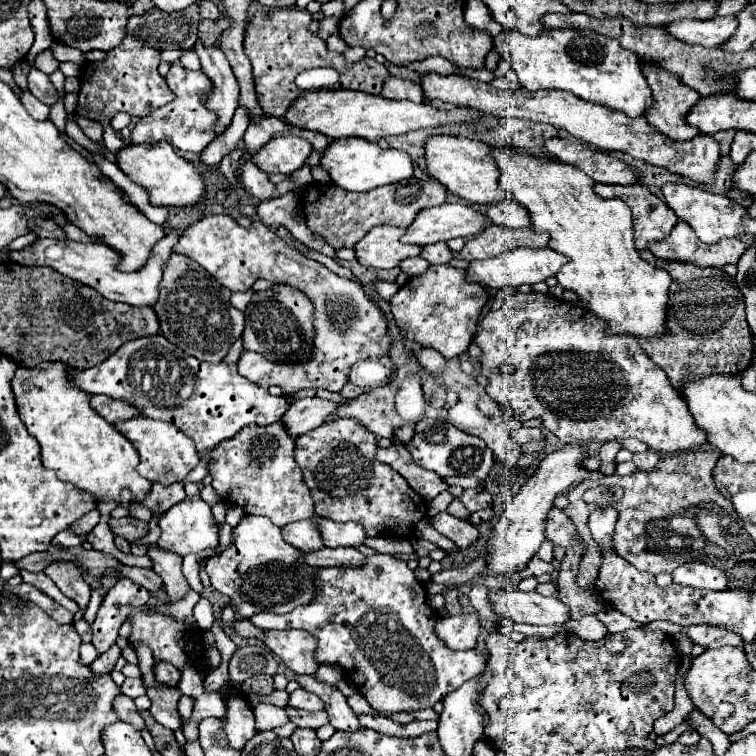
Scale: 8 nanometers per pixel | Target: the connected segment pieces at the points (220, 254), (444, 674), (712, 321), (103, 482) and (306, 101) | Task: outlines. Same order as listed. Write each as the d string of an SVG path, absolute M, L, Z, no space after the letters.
M228 214L204 216L202 220L184 228L174 250L196 260L232 292L250 290L258 278L264 278L270 282L286 282L310 298L316 316L316 344L308 364L276 364L258 352L242 350L238 372L254 384L264 388L280 386L282 394L286 396L296 394L302 388L340 392L348 382L348 368L352 368L354 362L372 356L388 356L390 352L392 338L388 334L388 320L364 292L362 284L342 278L330 272L326 266L304 258L298 250L290 248L284 240L270 232L260 220L254 220L248 228L242 228Z
M384 554L366 556L364 564L358 568L346 566L328 566L316 570L316 600L306 604L304 608L294 608L284 616L272 612L258 612L250 618L262 630L288 630L302 628L318 638L316 658L318 662L338 664L344 674L352 680L356 690L368 700L370 708L376 712L414 712L434 706L438 700L454 692L466 680L472 680L480 672L484 672L488 658L480 656L476 650L452 650L448 648L434 632L434 624L438 620L438 612L434 612L426 602L424 586L414 578L412 570L408 570L404 560Z
M650 250L640 252L640 256L672 276L666 316L668 336L660 340L638 340L652 362L668 374L672 386L680 390L680 384L698 380L700 376L738 374L746 370L754 360L754 344L742 308L742 292L734 278L722 268L696 268L696 264L660 260Z
M44 362L32 370L18 368L16 376L12 380L12 390L16 396L16 406L20 412L22 422L26 424L28 432L40 442L42 446L42 464L56 472L56 476L64 482L74 484L80 490L92 492L98 500L102 498L114 498L120 504L120 490L130 488L136 502L140 502L150 492L150 484L146 478L142 478L136 472L138 466L138 452L128 442L128 438L114 428L114 424L106 422L92 406L90 406L90 394L76 388L68 364L56 364L56 362Z
M316 90L316 92L304 92L292 108L288 108L284 122L292 128L306 128L322 132L328 138L346 138L346 136L358 136L366 138L370 142L394 136L394 134L406 134L410 130L418 128L434 128L450 122L472 122L476 118L476 110L472 108L454 108L454 110L436 110L430 104L416 104L410 100L386 100L382 96L372 96L366 92L348 92L348 90Z

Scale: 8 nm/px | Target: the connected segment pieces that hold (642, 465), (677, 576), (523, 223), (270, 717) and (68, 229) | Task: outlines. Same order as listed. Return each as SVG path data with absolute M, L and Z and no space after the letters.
M648 450L648 452L642 452L642 454L634 454L632 460L640 470L652 470L656 466L656 462L660 460L660 454L656 454L654 450Z
M704 562L680 564L672 572L672 578L676 584L686 584L692 588L706 588L706 590L724 590L728 584L728 578L722 570Z
M506 198L500 204L490 204L486 210L486 216L494 224L504 224L508 228L528 228L530 216L524 206L516 204L516 200Z
M258 704L254 708L254 716L256 716L256 728L258 730L274 730L274 728L288 722L286 710L272 706L272 704Z
M64 222L62 228L64 228L64 234L66 234L68 240L74 240L74 242L92 242L90 236L86 236L80 228L76 228L76 226L70 224L70 222Z

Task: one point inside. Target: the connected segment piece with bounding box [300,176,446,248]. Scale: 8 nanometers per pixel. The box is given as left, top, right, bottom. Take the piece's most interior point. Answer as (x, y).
(341, 217)

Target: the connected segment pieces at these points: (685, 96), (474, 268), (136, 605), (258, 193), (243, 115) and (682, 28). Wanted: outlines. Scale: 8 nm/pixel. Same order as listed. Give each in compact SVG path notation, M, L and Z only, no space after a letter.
M640 60L642 68L644 68L644 78L648 80L648 86L652 90L652 100L654 100L654 108L646 112L646 120L664 136L668 136L670 140L690 140L694 136L698 136L700 132L696 132L696 128L688 126L688 122L684 120L684 116L690 112L690 108L698 102L700 96L696 96L696 90L692 88L684 88L684 84L680 84L680 80L676 80L676 76L668 76L668 72L660 72L658 68L652 68L652 64L648 64L648 60Z
M514 248L508 250L500 256L486 258L486 260L476 260L468 266L466 278L472 284L482 284L488 288L506 288L506 286L522 286L522 284L536 284L544 282L550 276L556 276L556 272L568 262L560 252L554 252L552 248Z
M120 578L104 596L104 602L92 622L92 644L98 654L104 654L118 638L118 630L124 620L146 606L150 598L148 590L134 584L128 578Z
M248 160L244 166L240 166L240 182L242 182L242 186L244 186L252 196L256 196L256 198L260 198L260 200L272 198L274 188L276 188L274 184L268 182L268 174L262 172L258 166L254 166L250 160Z
M238 106L234 112L234 120L232 120L230 128L220 138L216 138L212 144L208 144L206 152L200 154L200 162L206 166L218 164L222 160L222 156L228 154L230 150L234 150L238 140L242 140L244 132L248 128L248 122L250 122L250 114L246 112L246 108Z
M716 16L710 20L674 20L662 26L668 34L684 40L684 44L700 44L704 48L716 48L726 42L738 28L734 16Z

